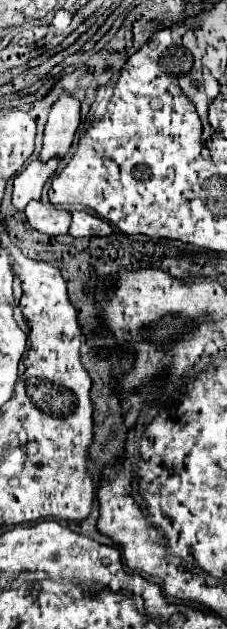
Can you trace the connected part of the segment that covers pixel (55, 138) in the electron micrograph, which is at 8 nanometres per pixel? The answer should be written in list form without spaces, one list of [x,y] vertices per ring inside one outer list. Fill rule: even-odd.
[[[61,94],[57,98],[57,102],[51,106],[45,124],[41,160],[49,160],[53,156],[61,156],[61,158],[65,156],[81,124],[79,112],[81,112],[81,102],[73,94]]]

